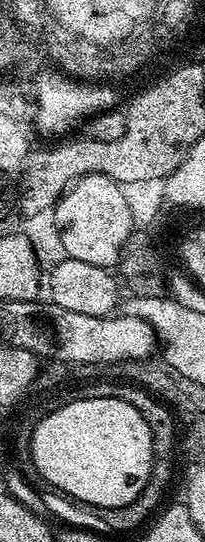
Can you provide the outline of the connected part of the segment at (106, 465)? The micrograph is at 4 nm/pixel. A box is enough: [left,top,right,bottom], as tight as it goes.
[29,398,154,508]

